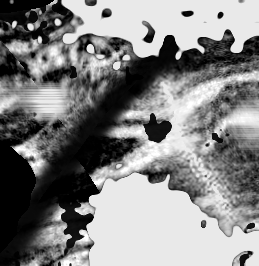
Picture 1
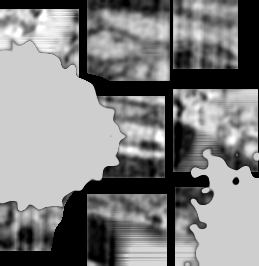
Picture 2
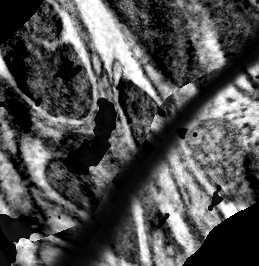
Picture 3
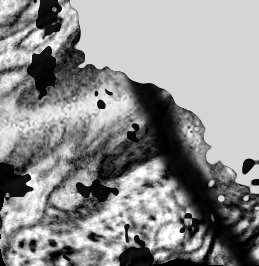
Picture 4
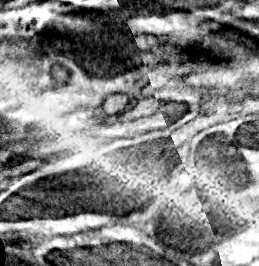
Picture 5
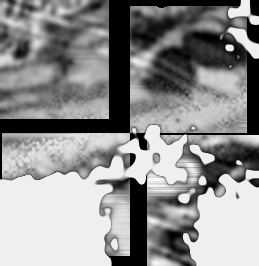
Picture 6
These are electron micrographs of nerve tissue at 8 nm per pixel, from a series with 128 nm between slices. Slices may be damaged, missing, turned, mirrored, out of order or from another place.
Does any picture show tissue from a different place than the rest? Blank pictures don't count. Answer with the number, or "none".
none

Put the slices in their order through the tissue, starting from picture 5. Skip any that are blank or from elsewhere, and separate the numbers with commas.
5, 3, 1, 6, 2, 4

